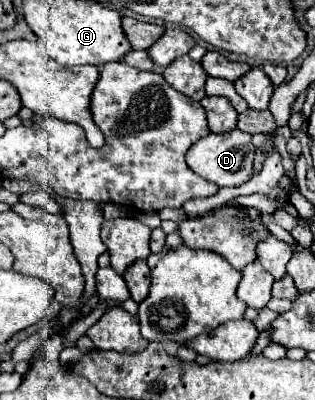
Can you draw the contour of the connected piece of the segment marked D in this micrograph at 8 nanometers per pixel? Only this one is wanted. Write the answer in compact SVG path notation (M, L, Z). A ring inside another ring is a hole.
M240 129L228 131L228 133L210 133L206 137L202 137L200 141L196 141L188 153L186 153L186 161L188 167L198 173L200 177L216 183L218 187L238 187L242 183L246 183L250 179L252 173L252 149L254 145L250 143L250 135L242 133Z

